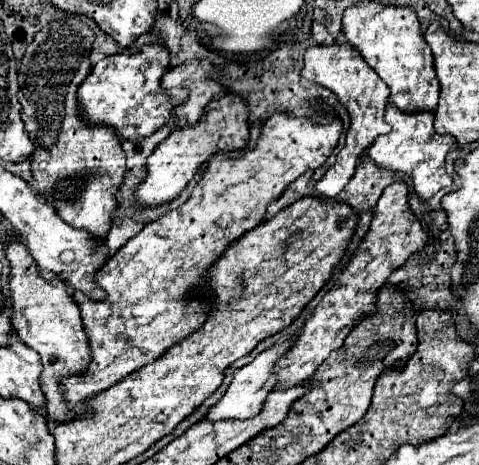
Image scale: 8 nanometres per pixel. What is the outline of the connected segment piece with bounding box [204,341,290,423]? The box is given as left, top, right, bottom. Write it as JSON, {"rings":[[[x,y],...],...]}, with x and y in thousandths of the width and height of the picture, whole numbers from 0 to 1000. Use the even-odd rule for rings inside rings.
{"rings":[[[605,733],[589,738],[589,742],[572,742],[555,755],[547,755],[526,781],[501,789],[489,798],[489,811],[484,811],[484,824],[476,828],[472,845],[463,849],[463,858],[443,871],[434,880],[434,888],[426,892],[426,905],[438,905],[438,910],[451,910],[451,905],[493,905],[493,901],[526,901],[526,892],[534,892],[559,849],[559,841],[572,832],[576,824],[576,811],[568,806],[568,789],[576,781],[576,772],[605,746]]]}

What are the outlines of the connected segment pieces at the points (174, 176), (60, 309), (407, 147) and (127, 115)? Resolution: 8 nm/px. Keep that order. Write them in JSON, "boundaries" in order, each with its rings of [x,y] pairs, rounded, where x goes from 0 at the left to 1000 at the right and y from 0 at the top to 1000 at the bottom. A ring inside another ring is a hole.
{"boundaries":[[[[468,200],[459,217],[438,217],[418,260],[401,273],[363,277],[309,338],[305,385],[280,411],[276,449],[292,454],[305,445],[338,445],[363,432],[388,398],[401,389],[409,368],[426,346],[434,346],[455,325],[505,320],[518,303],[518,230],[514,222],[484,200]]],[[[25,505],[8,523],[8,548],[21,561],[21,626],[25,626],[25,703],[33,720],[84,763],[88,776],[88,802],[84,802],[84,828],[96,849],[96,884],[100,892],[121,905],[146,905],[150,892],[171,888],[171,867],[163,867],[154,880],[142,880],[129,845],[121,837],[121,824],[134,806],[167,802],[188,776],[188,751],[184,751],[184,725],[171,703],[167,665],[154,643],[138,630],[134,609],[125,596],[92,600],[79,587],[79,574],[71,570],[71,557],[54,540],[50,523]]],[[[823,226],[806,230],[806,265],[818,269],[818,282],[810,290],[793,290],[781,312],[764,325],[764,333],[806,368],[835,368],[848,372],[860,394],[868,419],[889,432],[906,424],[919,406],[944,398],[944,381],[927,363],[931,329],[948,316],[944,290],[914,290],[902,273],[906,243],[902,239],[873,239],[873,243],[843,243]]],[[[322,92],[313,101],[301,101],[301,110],[284,118],[230,118],[205,131],[180,174],[163,187],[163,234],[180,269],[225,269],[238,277],[251,299],[296,299],[330,282],[359,243],[359,230],[376,222],[392,204],[384,191],[355,191],[338,196],[334,170],[351,148],[351,105]],[[313,131],[313,174],[292,153],[296,135]]]]}

